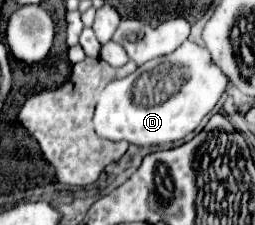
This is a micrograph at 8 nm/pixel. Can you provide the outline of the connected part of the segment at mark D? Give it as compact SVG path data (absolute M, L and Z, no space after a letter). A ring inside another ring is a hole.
M185 42L175 52L145 62L127 78L109 82L95 108L95 132L143 148L179 142L215 108L227 90L227 82L229 78L211 62L203 46Z

